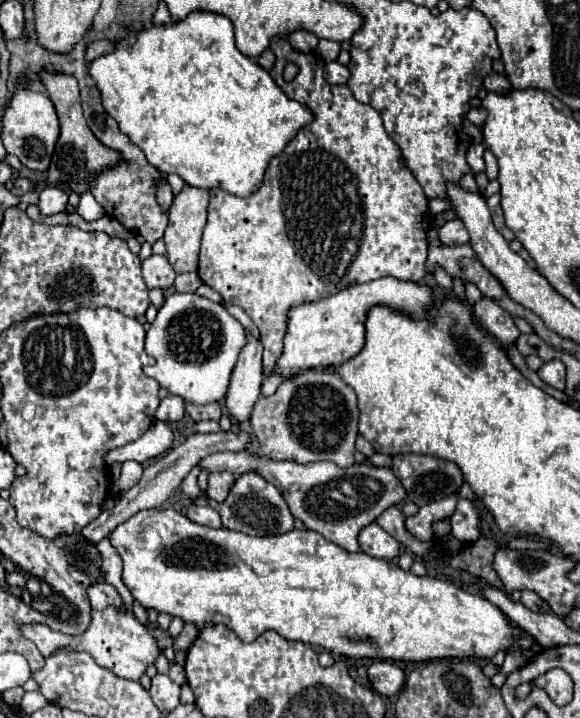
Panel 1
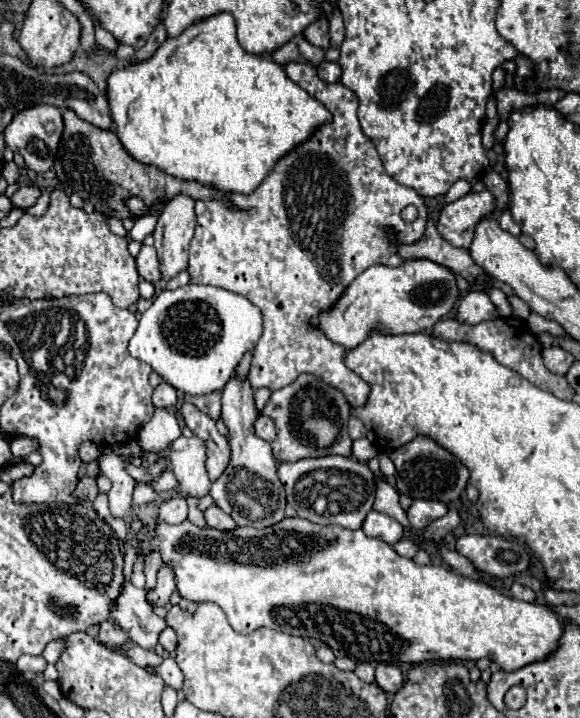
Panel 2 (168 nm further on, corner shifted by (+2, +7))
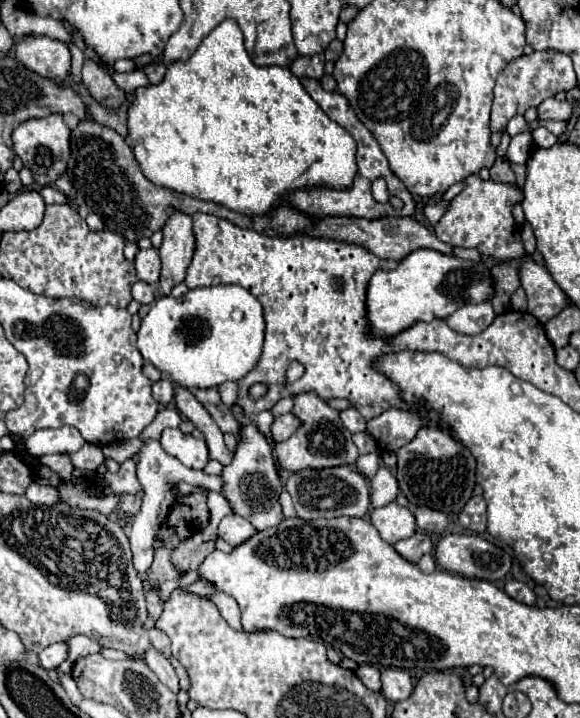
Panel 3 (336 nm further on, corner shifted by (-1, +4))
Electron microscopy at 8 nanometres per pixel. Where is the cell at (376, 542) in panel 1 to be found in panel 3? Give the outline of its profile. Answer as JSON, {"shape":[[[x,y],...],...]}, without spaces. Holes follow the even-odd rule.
{"shape":[[[391,502],[383,508],[375,508],[371,514],[371,524],[379,530],[381,538],[389,544],[395,544],[403,538],[409,538],[415,534],[415,516],[409,508],[399,506],[397,502]]]}

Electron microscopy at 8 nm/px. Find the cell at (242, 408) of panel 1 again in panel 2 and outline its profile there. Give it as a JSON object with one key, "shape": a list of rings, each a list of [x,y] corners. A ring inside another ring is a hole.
{"shape":[[[232,377],[222,389],[222,419],[228,427],[228,443],[232,449],[232,459],[226,471],[212,483],[212,499],[214,503],[228,513],[236,525],[250,527],[270,527],[280,523],[286,507],[286,493],[282,483],[276,477],[276,461],[272,457],[270,443],[252,435],[252,423],[258,417],[258,409],[254,405],[254,389],[248,377]]]}

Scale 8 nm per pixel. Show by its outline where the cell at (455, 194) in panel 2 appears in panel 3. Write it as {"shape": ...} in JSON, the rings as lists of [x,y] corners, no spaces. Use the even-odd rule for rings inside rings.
{"shape":[[[439,202],[437,206],[425,206],[423,212],[425,212],[425,218],[429,220],[429,224],[435,226],[439,222],[439,218],[445,214],[447,206],[449,206],[449,202]]]}

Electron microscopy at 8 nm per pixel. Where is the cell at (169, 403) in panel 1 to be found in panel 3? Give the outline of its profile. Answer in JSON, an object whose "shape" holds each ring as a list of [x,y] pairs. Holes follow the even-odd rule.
{"shape":[[[161,378],[159,382],[153,384],[153,398],[159,404],[169,404],[173,394],[175,394],[175,386],[173,386],[173,382],[169,378]]]}

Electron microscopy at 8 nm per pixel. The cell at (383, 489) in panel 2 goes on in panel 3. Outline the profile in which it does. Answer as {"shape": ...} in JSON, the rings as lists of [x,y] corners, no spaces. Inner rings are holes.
{"shape":[[[381,466],[377,470],[377,474],[371,478],[371,504],[373,508],[379,508],[379,506],[387,506],[389,502],[393,502],[397,498],[397,480],[395,476],[385,468]]]}

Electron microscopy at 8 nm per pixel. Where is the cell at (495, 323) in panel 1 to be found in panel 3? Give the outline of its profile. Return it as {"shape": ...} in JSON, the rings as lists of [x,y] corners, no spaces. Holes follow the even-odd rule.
{"shape":[[[489,302],[481,304],[465,304],[457,312],[453,312],[445,322],[449,328],[455,328],[459,334],[479,334],[483,332],[495,318],[495,312]]]}

